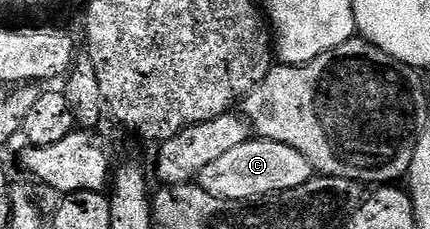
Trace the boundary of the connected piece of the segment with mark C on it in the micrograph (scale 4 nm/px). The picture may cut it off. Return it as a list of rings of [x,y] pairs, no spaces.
[[[249,139],[242,143],[242,147],[234,147],[234,151],[221,155],[216,162],[204,168],[198,184],[210,191],[210,195],[224,199],[254,199],[302,187],[302,183],[306,183],[313,175],[312,164],[306,159],[306,155],[302,155],[302,151],[294,151],[294,147],[286,147],[286,143]]]

